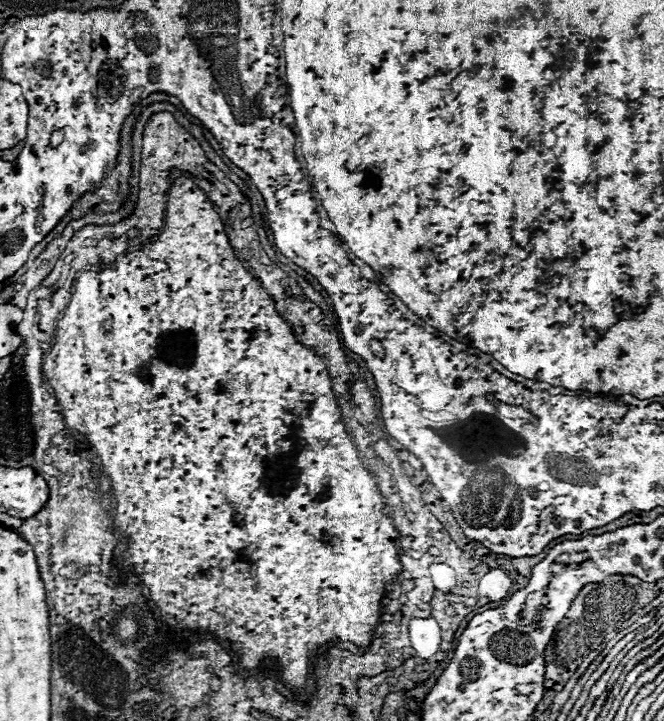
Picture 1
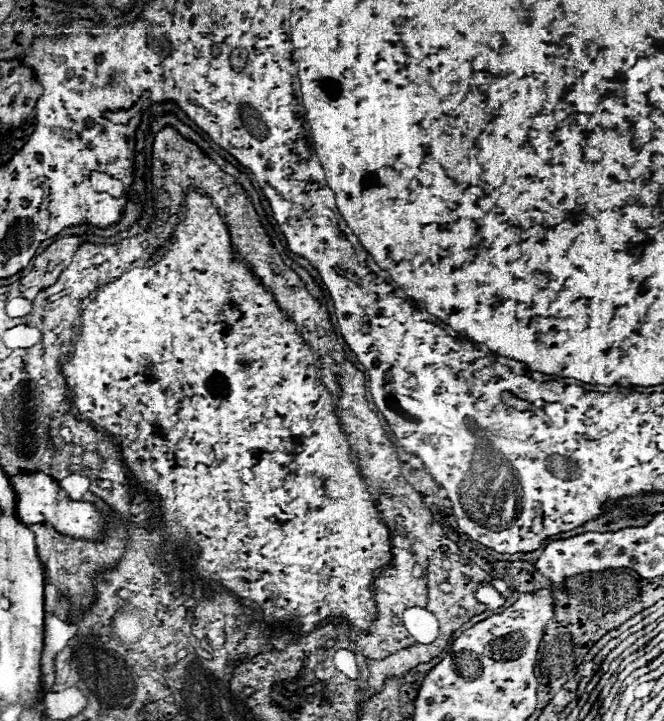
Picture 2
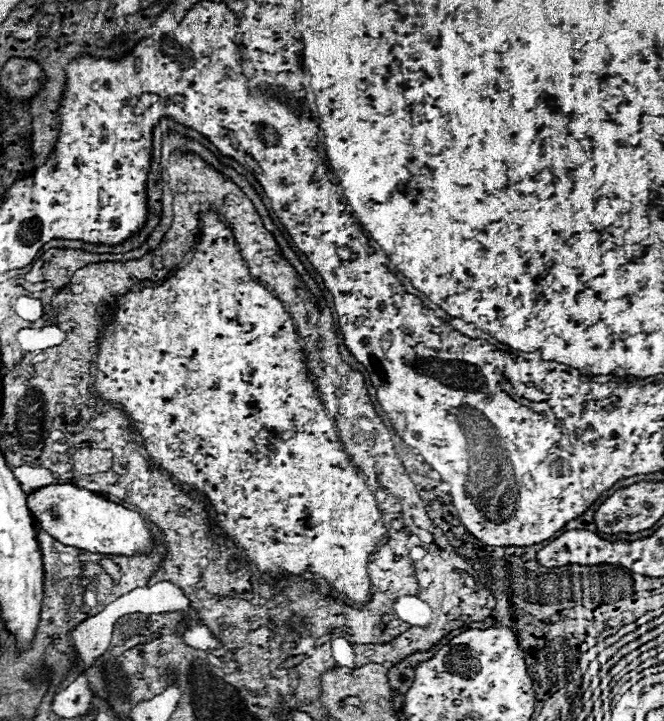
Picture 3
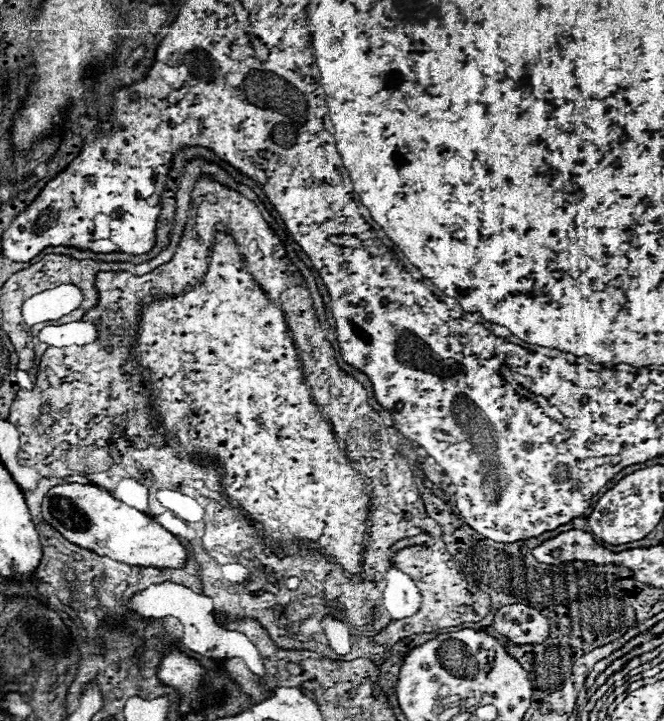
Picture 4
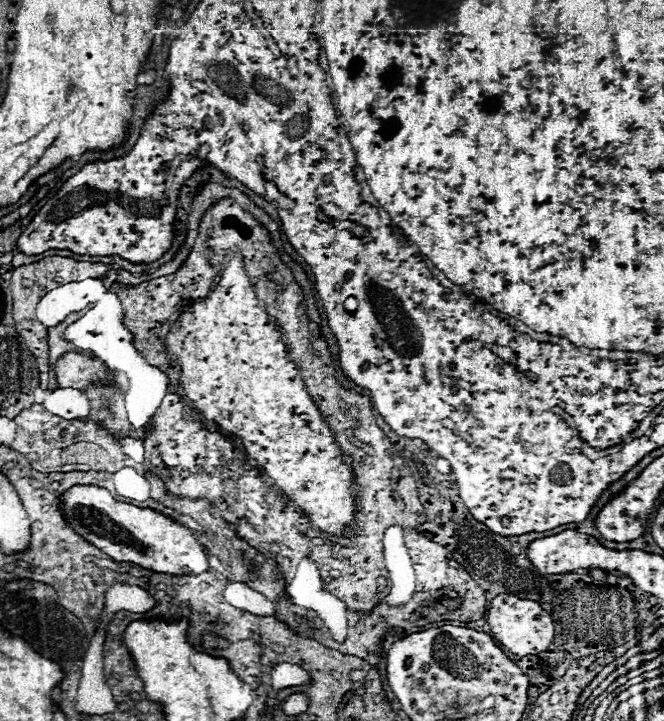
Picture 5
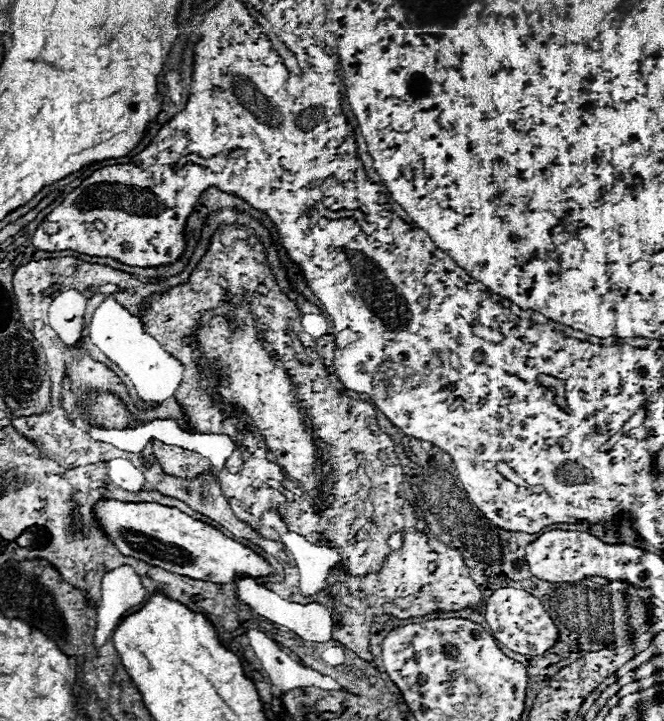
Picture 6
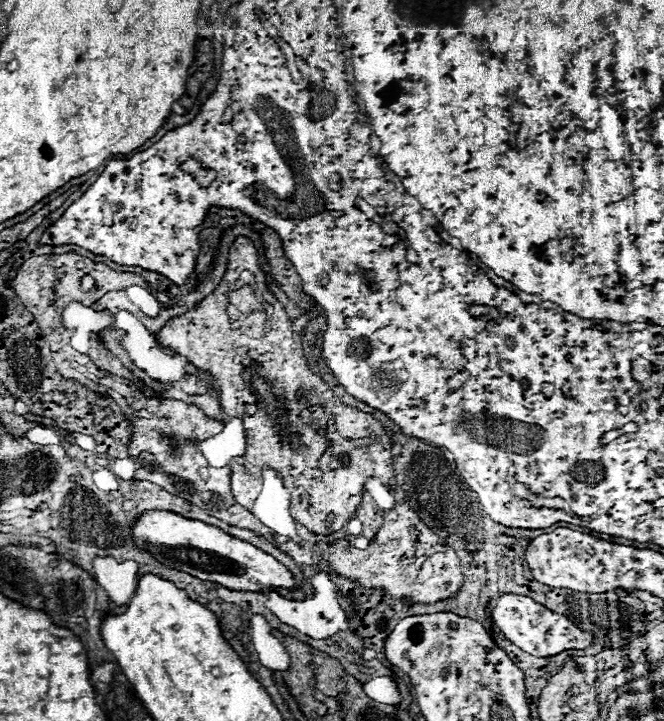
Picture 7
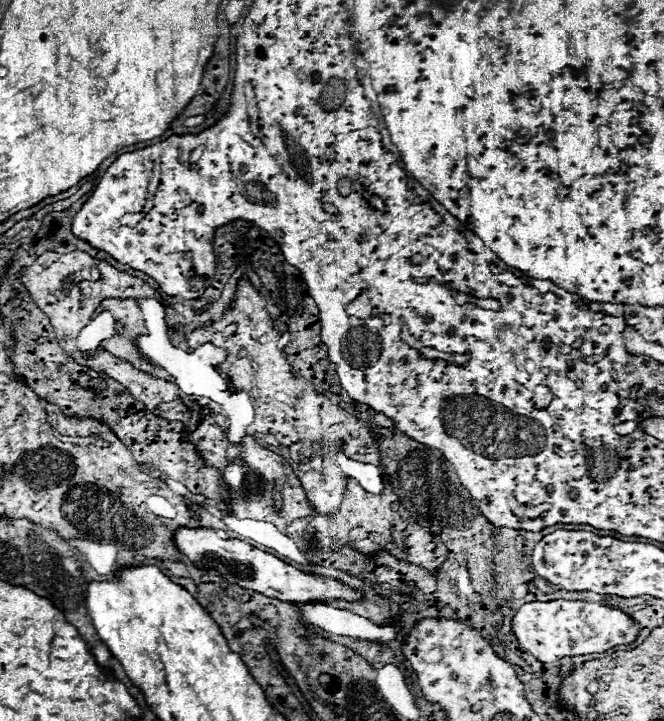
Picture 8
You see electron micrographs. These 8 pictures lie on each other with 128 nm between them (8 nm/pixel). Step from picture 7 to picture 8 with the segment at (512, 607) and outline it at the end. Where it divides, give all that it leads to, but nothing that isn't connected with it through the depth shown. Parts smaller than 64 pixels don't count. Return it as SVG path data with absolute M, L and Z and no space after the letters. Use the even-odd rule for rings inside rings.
M550 600L528 602L516 610L512 618L514 634L524 650L536 654L538 660L560 660L564 656L602 654L614 646L628 646L636 642L640 626L624 610L600 602L586 600Z

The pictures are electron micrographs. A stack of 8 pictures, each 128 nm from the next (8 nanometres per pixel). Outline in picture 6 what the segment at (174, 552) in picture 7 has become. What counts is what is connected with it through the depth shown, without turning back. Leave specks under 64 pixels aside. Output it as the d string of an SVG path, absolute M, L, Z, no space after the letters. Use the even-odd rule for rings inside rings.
M118 500L96 504L98 522L104 526L120 554L134 556L152 566L160 566L174 574L186 574L188 578L206 578L208 582L230 584L234 578L250 576L260 578L274 574L274 568L252 548L224 536L218 528L190 518L178 508L162 506L156 502L126 504Z

